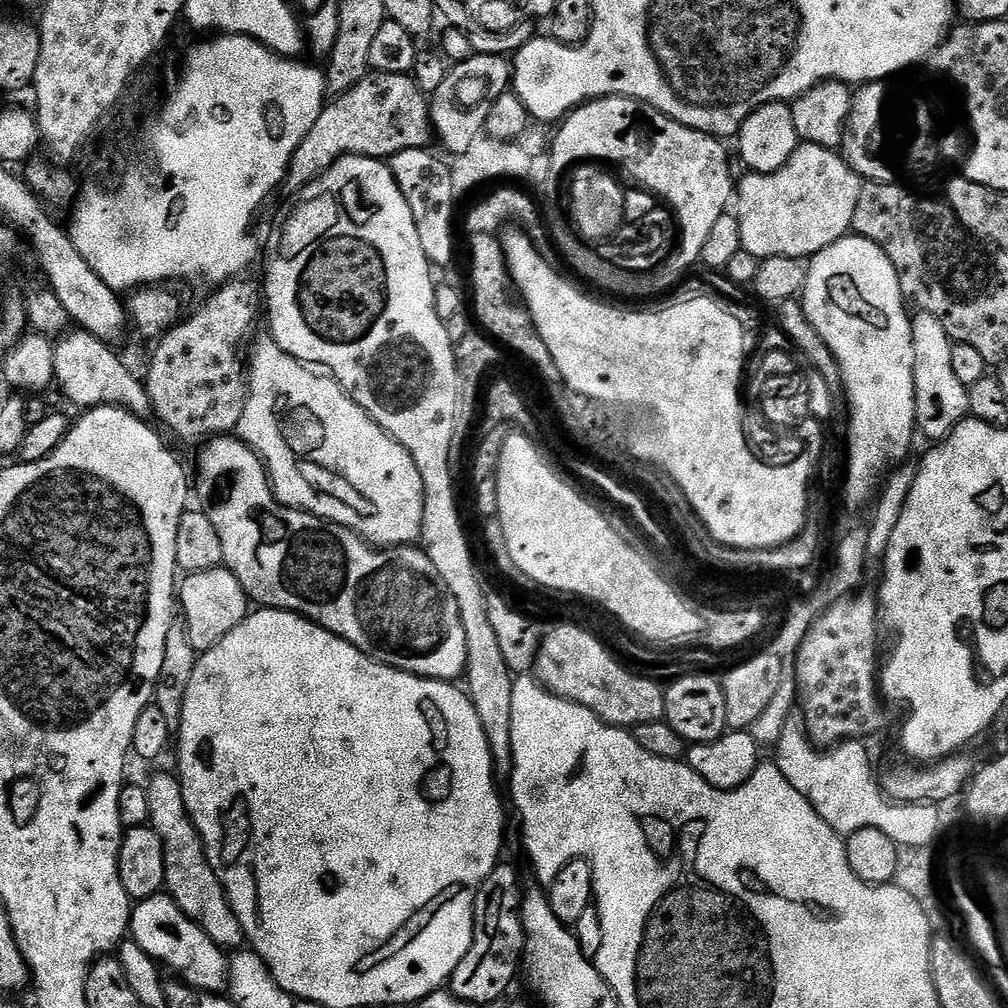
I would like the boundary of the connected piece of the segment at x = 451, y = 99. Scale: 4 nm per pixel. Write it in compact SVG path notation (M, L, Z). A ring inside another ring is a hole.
M475 53L461 59L448 71L438 90L429 101L429 119L433 131L445 148L457 156L473 149L475 140L483 133L486 115L493 103L507 91L511 83L511 65L502 56Z

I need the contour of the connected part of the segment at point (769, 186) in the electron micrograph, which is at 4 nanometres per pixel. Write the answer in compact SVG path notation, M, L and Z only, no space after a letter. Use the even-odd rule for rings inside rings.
M801 143L794 150L790 162L782 166L782 170L774 170L770 174L753 172L745 177L745 180L741 184L739 181L738 184L738 215L742 226L743 251L754 254L760 260L771 256L789 256L799 260L814 257L826 246L849 235L862 180L843 155L837 154L833 149Z

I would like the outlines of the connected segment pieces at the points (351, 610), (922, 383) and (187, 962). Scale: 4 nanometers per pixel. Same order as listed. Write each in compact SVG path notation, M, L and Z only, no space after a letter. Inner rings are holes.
M235 435L215 437L199 449L200 457L196 460L196 476L194 472L194 496L200 499L199 507L207 512L218 538L222 542L222 554L224 555L223 567L242 582L244 592L249 601L265 608L280 608L284 612L297 612L299 616L305 616L307 620L313 620L318 626L330 630L338 638L350 642L358 650L362 650L370 658L374 658L383 664L389 664L391 668L397 668L403 672L409 672L415 676L425 676L431 680L447 680L456 682L463 677L466 658L466 630L462 630L462 614L458 610L458 602L454 602L454 594L440 580L438 570L434 570L434 562L424 553L420 546L373 546L363 536L344 528L341 524L333 524L331 520L324 520L309 512L301 512L298 508L288 508L280 504L272 492L272 484L268 480L268 471L264 468L264 461Z
M917 311L915 315L912 316L912 341L914 342L914 402L916 403L916 427L921 437L925 436L926 439L932 440L928 442L939 442L945 440L960 423L969 419L968 387L966 387L966 385L964 385L954 374L954 354L952 353L954 341L946 334L946 326L944 325L943 320L934 318L934 314L926 314L925 312Z
M157 894L139 901L130 912L130 936L153 956L165 969L177 972L183 983L189 984L203 992L225 991L228 982L229 957L225 949L219 948L186 914L182 914L179 906L167 894Z

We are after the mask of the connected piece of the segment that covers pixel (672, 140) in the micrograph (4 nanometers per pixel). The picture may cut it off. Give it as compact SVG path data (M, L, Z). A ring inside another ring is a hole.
M606 96L603 100L590 100L586 104L581 104L579 108L568 113L564 117L562 123L559 125L560 128L556 132L556 141L550 146L550 174L552 178L559 178L563 174L564 168L568 168L571 164L579 165L581 162L600 162L596 160L609 160L612 164L621 164L622 167L628 171L628 176L632 180L637 180L642 187L648 192L653 192L656 196L661 196L670 207L676 211L675 223L678 225L678 250L673 251L668 257L668 270L676 270L676 268L682 269L683 272L687 273L691 269L691 264L694 265L699 261L700 255L702 254L702 246L706 246L706 238L710 235L710 230L718 222L718 218L722 218L722 214L729 211L730 205L734 200L734 180L732 184L732 168L728 165L728 152L723 148L721 141L715 136L708 136L705 132L699 132L693 128L687 128L682 126L674 118L670 118L666 114L662 114L657 108L651 108L650 105L644 104L640 100L631 100L625 96Z

